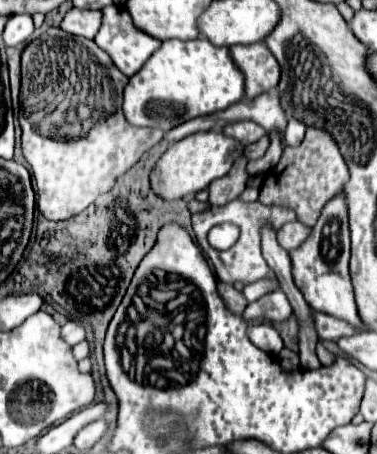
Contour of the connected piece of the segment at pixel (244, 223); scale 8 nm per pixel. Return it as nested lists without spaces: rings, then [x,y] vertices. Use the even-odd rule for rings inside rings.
[[[232,200],[228,202],[226,206],[212,206],[204,212],[198,212],[198,214],[192,214],[192,228],[194,228],[194,236],[196,236],[196,242],[200,244],[200,248],[204,250],[204,254],[210,258],[212,266],[214,266],[214,272],[218,276],[218,280],[226,282],[226,284],[234,284],[234,282],[244,282],[244,284],[252,284],[256,280],[262,280],[270,274],[270,268],[262,256],[262,250],[260,250],[260,232],[264,226],[272,226],[276,232],[278,228],[282,228],[284,224],[288,222],[294,222],[296,216],[294,216],[294,210],[292,208],[286,208],[286,206],[262,206],[260,202],[242,202],[242,200]],[[222,222],[230,222],[230,224],[236,224],[240,228],[240,238],[238,242],[220,252],[220,250],[212,250],[212,246],[208,244],[208,232],[212,226],[216,224],[222,224]]]

